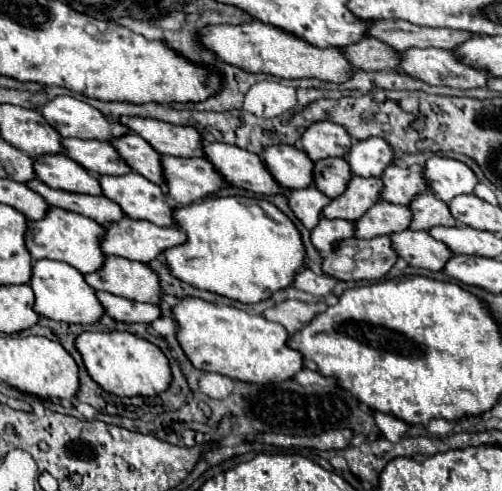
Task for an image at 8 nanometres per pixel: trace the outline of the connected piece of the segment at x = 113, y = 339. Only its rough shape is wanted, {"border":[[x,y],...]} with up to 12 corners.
{"border":[[82,332],[90,376],[116,396],[170,388],[164,352],[130,332]]}

